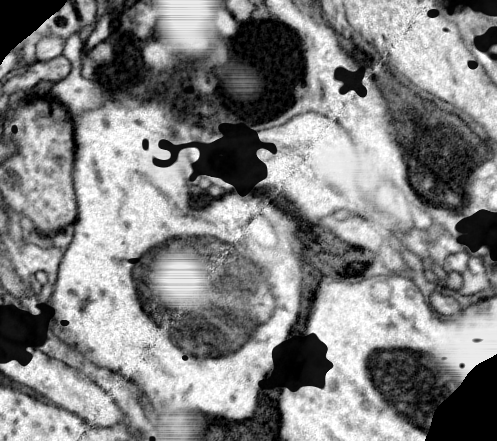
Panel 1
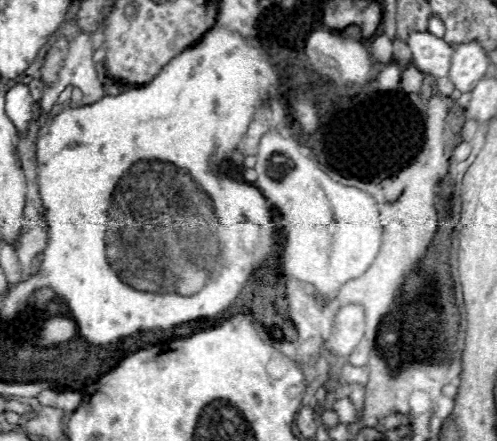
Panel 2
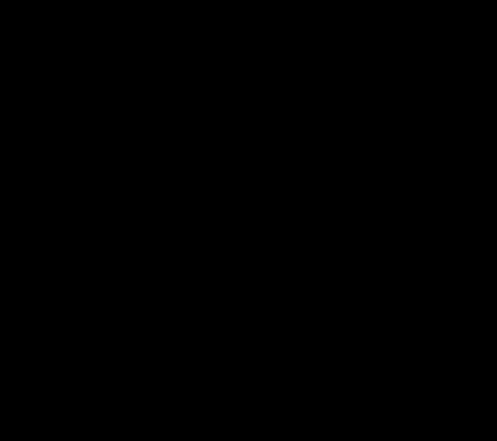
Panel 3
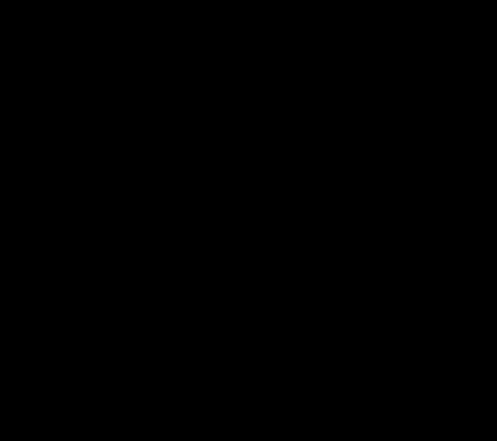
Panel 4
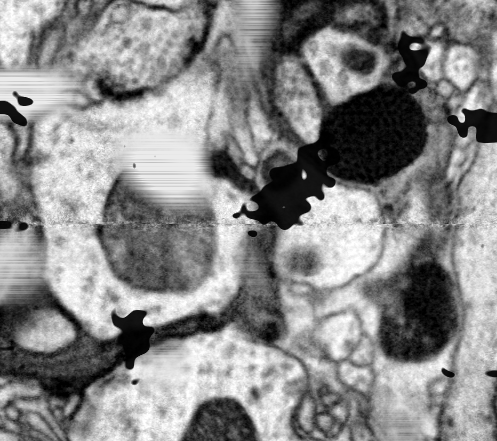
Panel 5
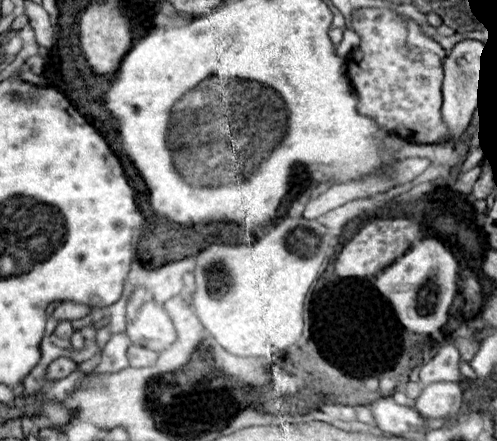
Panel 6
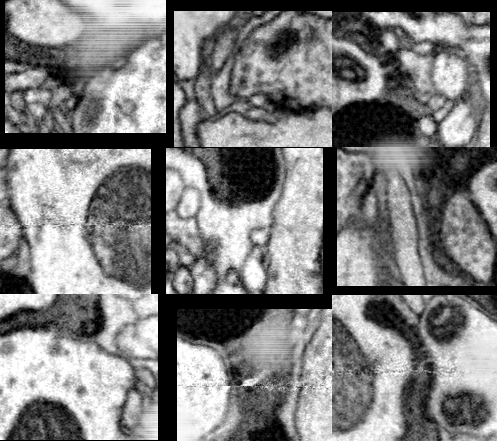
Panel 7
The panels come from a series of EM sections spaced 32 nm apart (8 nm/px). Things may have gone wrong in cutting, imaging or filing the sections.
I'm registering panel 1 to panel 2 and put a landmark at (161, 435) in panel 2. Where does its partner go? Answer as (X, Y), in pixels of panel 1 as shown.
(361, 423)

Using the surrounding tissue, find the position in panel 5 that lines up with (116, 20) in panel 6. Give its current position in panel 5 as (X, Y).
(28, 315)

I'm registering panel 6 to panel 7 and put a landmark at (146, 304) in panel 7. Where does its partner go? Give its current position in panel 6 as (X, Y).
(177, 305)

